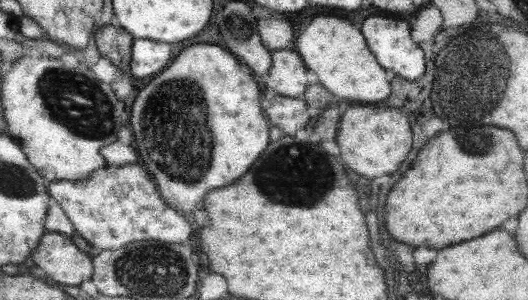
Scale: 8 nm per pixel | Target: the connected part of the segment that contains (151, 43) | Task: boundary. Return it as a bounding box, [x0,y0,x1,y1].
[129,39,171,79]

